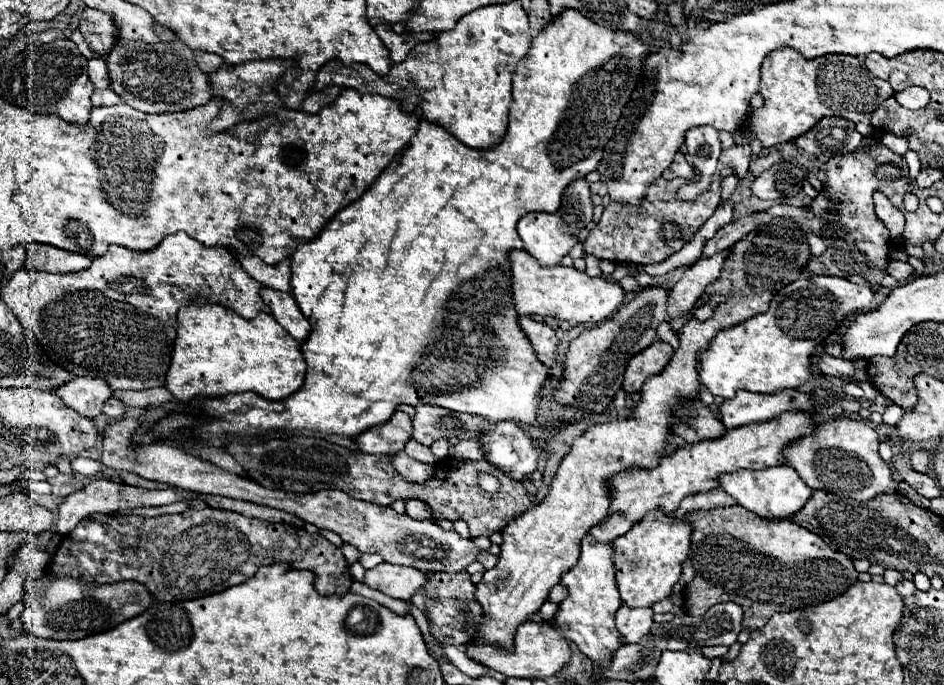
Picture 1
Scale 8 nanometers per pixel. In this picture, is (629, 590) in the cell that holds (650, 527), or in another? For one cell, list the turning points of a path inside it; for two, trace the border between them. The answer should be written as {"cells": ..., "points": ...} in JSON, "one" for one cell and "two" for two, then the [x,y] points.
{"cells":"one","points":[[644,560]]}

